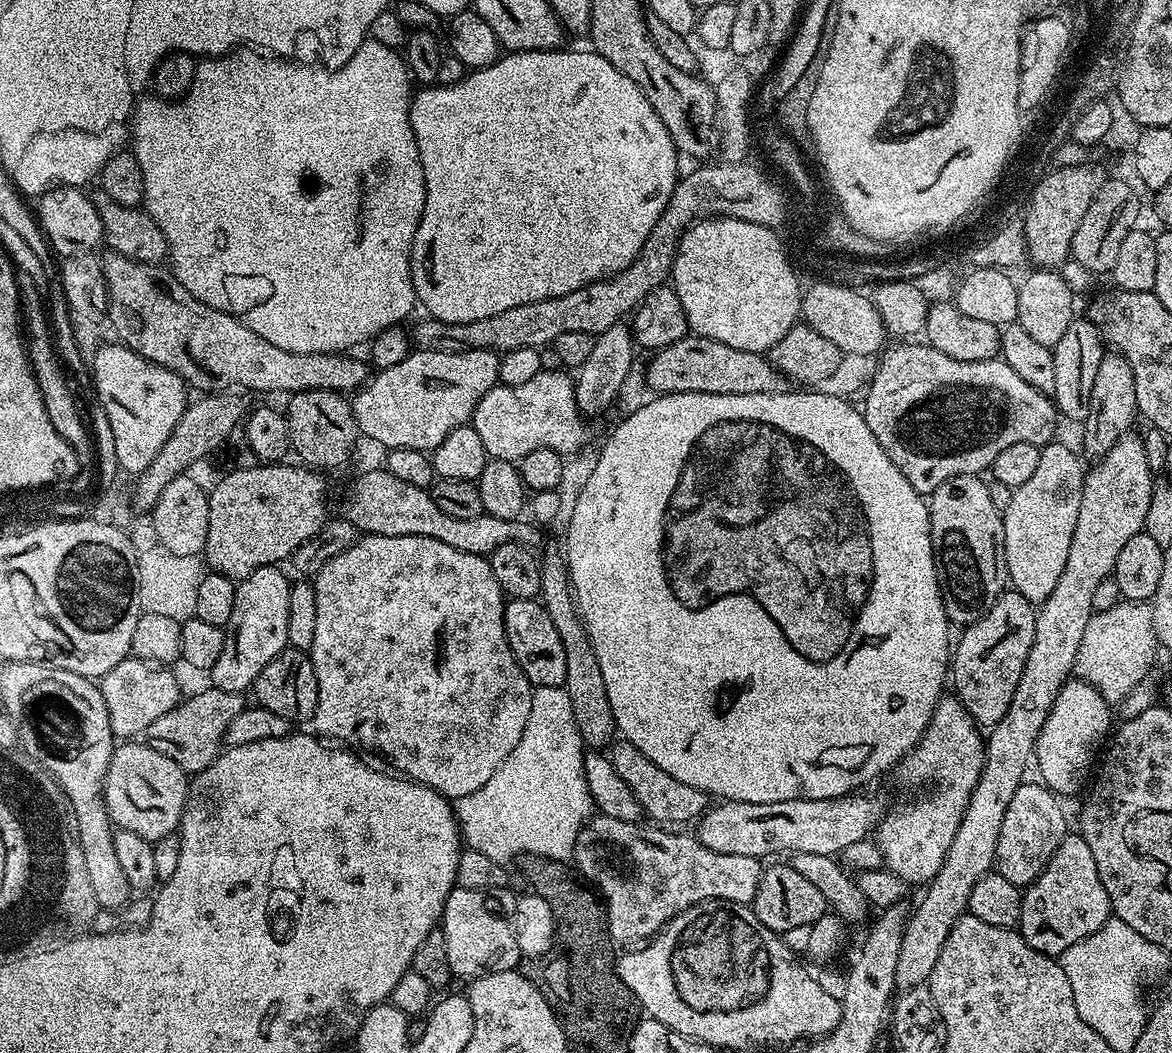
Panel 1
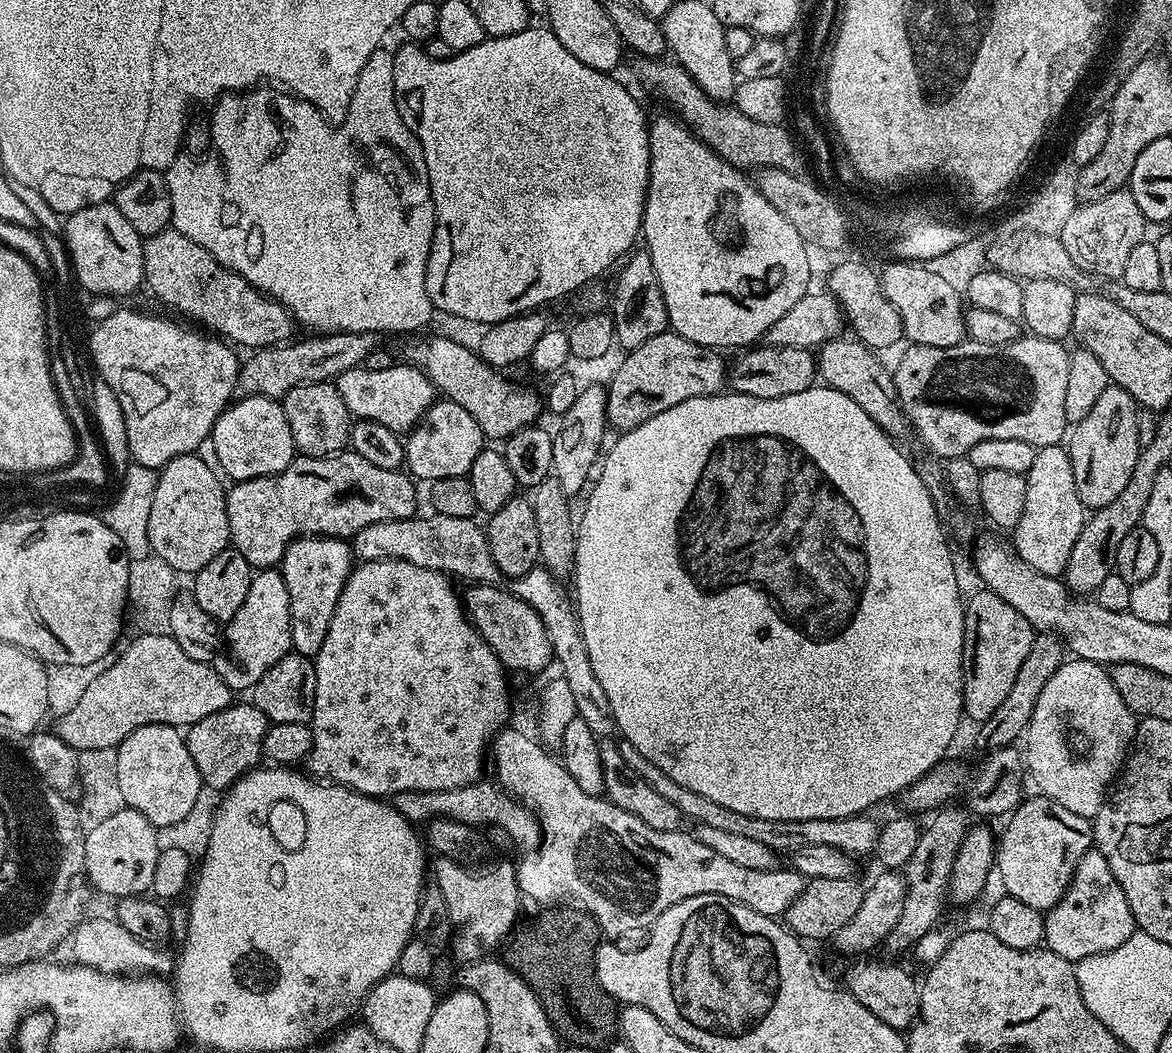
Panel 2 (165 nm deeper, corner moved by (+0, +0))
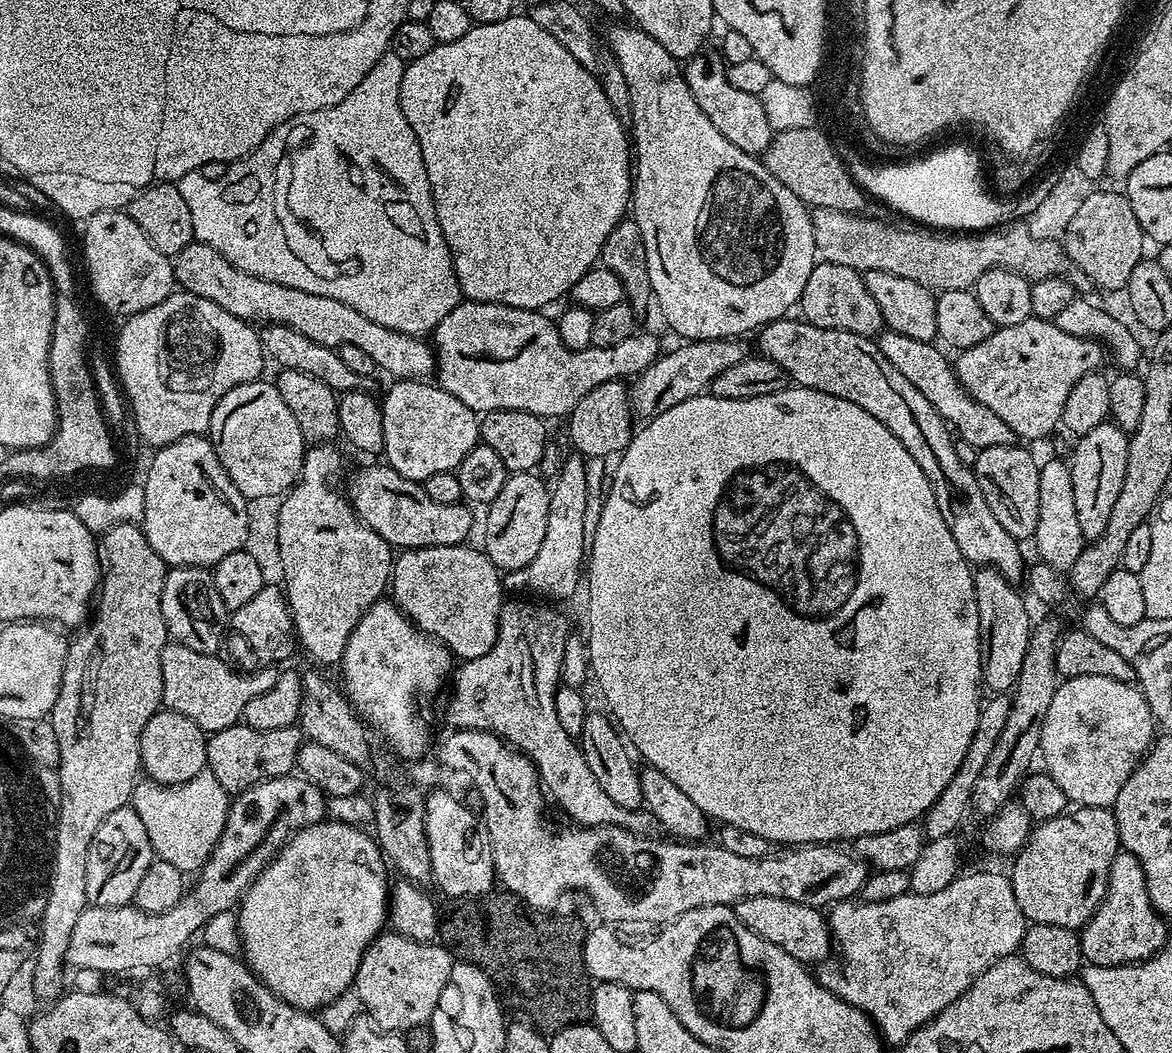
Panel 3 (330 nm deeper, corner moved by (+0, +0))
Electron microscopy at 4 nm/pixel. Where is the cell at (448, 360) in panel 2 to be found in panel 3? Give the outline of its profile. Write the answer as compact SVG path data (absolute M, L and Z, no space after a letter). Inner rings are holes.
M199 242L187 244L172 260L172 272L176 276L176 284L183 291L198 298L207 298L209 302L214 302L214 306L222 306L222 310L228 310L239 320L255 322L260 326L290 326L298 334L306 334L310 342L318 342L327 348L339 350L347 344L358 346L373 359L381 373L389 372L396 380L424 380L435 373L436 357L423 339L378 326L378 322L370 322L370 318L358 314L358 310L346 306L346 302L338 302L338 298L306 294L306 290L294 290L290 286L246 274L246 270L238 270L226 262L214 246Z

